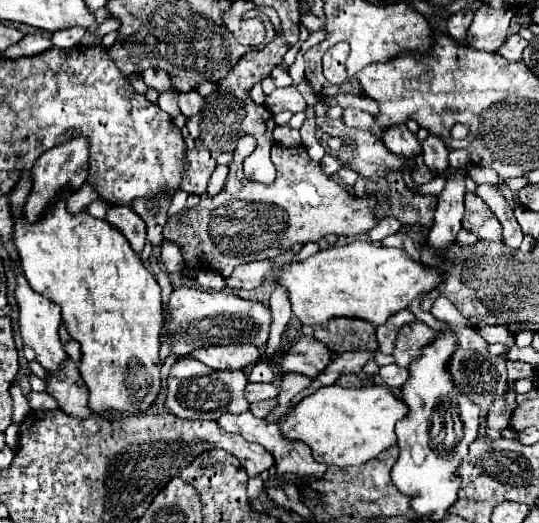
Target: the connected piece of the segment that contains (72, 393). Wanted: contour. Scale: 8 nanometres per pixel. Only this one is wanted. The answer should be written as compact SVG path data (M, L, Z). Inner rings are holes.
M73 361L61 365L57 373L47 373L45 377L47 393L55 397L59 409L71 417L89 417L91 409L87 403L87 387L79 375L79 369Z

